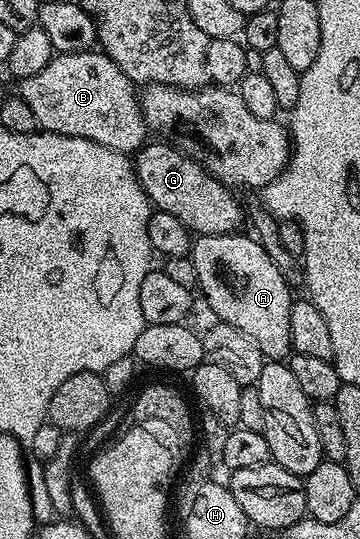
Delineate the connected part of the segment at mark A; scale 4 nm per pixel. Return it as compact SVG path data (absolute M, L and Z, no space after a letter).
M240 231L197 236L191 242L190 256L199 292L214 307L221 322L249 336L265 358L287 358L292 348L290 307L294 290L286 283L282 271L274 267L274 259L266 255L261 245Z

